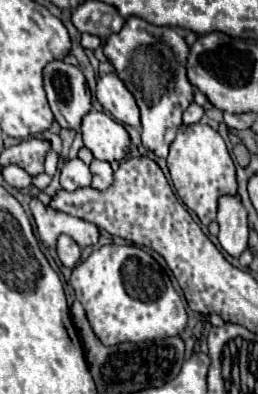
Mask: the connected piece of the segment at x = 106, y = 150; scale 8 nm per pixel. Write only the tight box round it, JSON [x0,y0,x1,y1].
[82,112,130,164]

